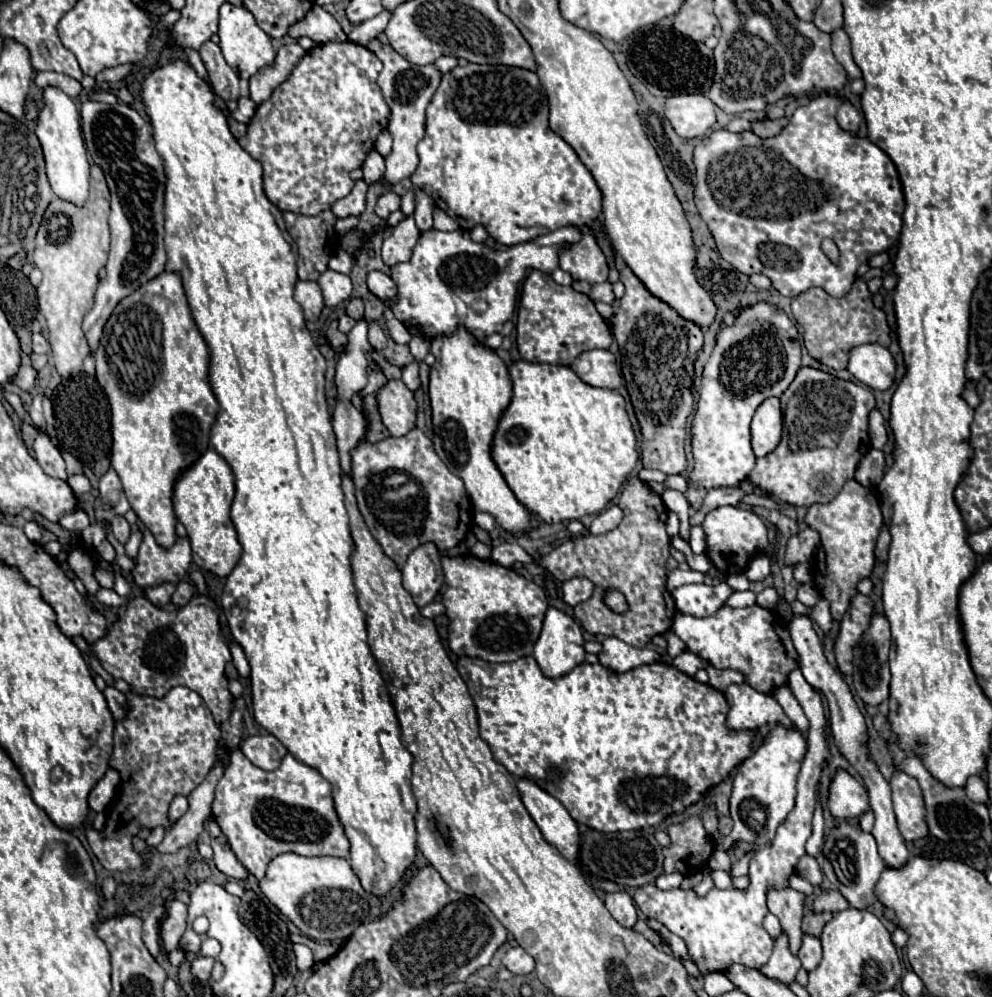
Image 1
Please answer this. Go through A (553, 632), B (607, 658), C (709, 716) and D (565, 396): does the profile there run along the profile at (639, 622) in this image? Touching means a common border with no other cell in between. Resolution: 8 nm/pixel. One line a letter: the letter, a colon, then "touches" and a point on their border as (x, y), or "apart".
A: touches (577, 622)
B: touches (624, 641)
C: apart
D: touches (622, 487)

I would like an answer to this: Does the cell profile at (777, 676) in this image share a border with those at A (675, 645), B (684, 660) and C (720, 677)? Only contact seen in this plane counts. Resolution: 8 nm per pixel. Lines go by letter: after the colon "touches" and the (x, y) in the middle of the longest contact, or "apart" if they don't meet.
A: touches (679, 638)
B: touches (697, 655)
C: touches (728, 668)

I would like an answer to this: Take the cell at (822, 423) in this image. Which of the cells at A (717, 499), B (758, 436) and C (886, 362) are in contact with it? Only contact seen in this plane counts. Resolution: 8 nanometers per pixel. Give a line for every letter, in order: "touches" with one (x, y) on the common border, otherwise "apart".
A: touches (759, 487)
B: touches (782, 431)
C: touches (866, 386)

